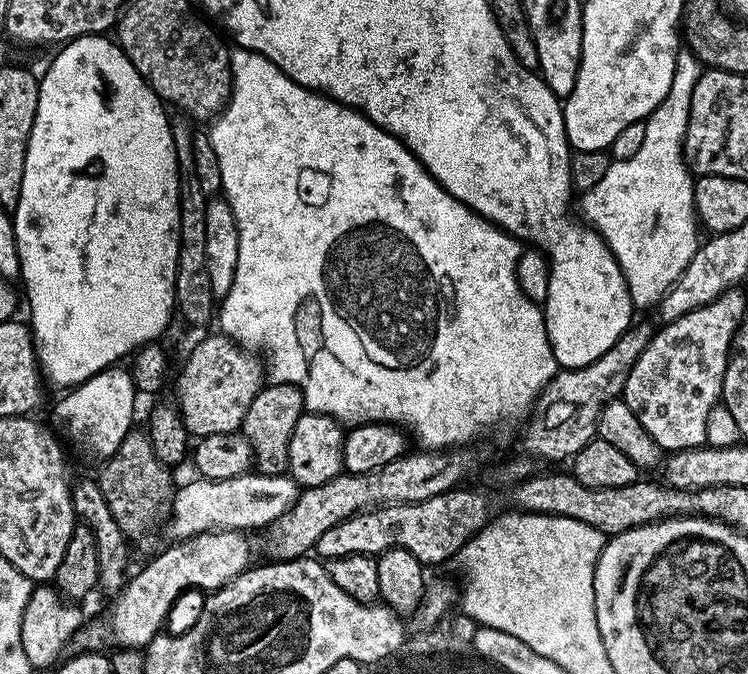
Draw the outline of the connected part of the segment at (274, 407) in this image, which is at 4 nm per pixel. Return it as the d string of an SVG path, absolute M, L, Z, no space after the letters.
M265 383L254 398L254 402L250 402L250 410L246 410L246 418L240 424L240 431L244 433L246 442L250 442L252 447L255 471L267 476L282 476L287 473L290 434L294 434L294 426L305 411L304 395L298 386Z

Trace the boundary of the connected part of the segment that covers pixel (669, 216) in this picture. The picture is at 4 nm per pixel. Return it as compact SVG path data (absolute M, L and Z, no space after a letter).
M677 51L674 78L668 84L666 98L662 98L660 105L644 121L646 139L642 142L638 154L634 154L634 158L613 160L605 176L579 197L580 208L585 216L583 219L604 239L618 266L623 270L632 307L636 310L655 309L659 305L661 296L671 288L682 270L686 270L698 247L698 221L694 215L696 203L692 193L694 176L689 165L684 162L684 135L690 118L690 98L694 94L694 86L698 86L701 71L702 65L693 52Z

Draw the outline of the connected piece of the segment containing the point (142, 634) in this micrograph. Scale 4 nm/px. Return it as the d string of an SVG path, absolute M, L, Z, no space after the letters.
M203 532L188 540L177 541L154 557L136 577L125 583L124 588L115 593L112 609L108 612L108 628L102 621L81 627L74 637L74 644L80 650L100 650L105 646L108 632L112 640L124 650L143 649L161 631L164 619L172 608L172 603L187 588L205 588L211 594L217 588L242 574L252 560L252 548L247 535L241 532Z

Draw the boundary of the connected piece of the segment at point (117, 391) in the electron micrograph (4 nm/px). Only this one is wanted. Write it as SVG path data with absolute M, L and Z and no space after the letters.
M122 366L104 368L86 382L69 389L63 396L52 412L53 431L72 440L75 448L88 459L97 462L108 460L134 426L132 418L138 393L133 386L131 373Z

